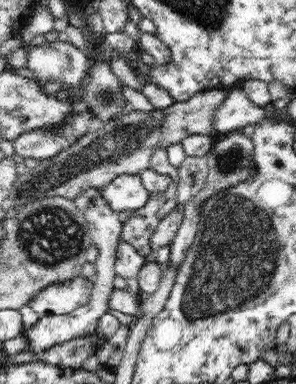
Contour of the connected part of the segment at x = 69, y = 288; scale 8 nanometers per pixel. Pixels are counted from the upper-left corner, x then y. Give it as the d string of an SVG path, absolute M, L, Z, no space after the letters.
M78 277L74 280L48 286L41 290L29 306L41 317L66 314L77 311L85 306L91 298L93 279Z

